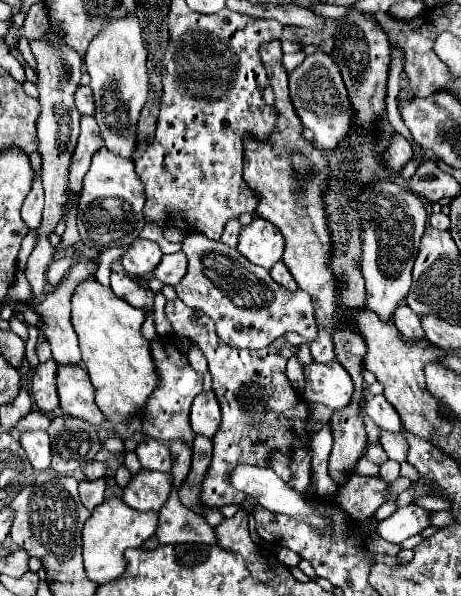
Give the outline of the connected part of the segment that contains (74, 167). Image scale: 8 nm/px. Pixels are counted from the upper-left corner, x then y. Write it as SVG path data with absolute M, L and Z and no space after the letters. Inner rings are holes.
M81 116L81 136L79 136L77 148L73 152L73 162L71 162L71 170L69 170L69 184L67 184L67 198L69 200L63 204L63 214L67 214L71 208L77 206L77 198L83 188L81 180L83 180L85 172L89 170L91 156L99 148L103 148L103 138L99 134L97 120L93 116Z

